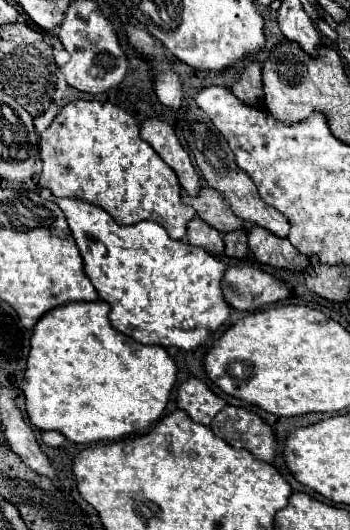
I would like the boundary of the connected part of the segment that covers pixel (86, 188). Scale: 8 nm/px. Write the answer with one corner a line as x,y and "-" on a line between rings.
71,101
59,111
49,129
43,131
39,137
43,161
39,185
49,189
53,197
83,199
93,205
99,205
119,225
133,225
147,219
165,227
173,239
185,237
187,223
195,217
195,211
193,207
181,203
181,187
175,171
163,163
163,159
145,139
141,139
139,125
127,111
107,101

